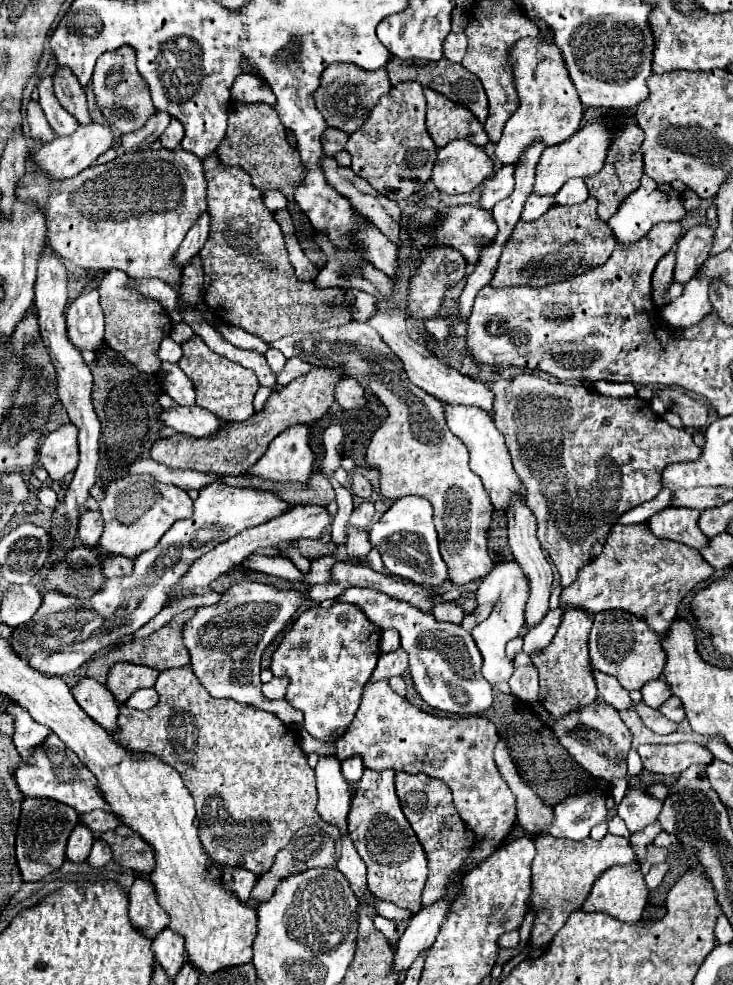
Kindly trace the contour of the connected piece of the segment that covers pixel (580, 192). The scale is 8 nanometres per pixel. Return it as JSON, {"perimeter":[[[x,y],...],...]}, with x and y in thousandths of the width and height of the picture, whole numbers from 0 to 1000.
{"perimeter":[[[778,182],[761,196],[759,196],[759,206],[761,208],[789,208],[802,200],[799,186],[794,182]]]}

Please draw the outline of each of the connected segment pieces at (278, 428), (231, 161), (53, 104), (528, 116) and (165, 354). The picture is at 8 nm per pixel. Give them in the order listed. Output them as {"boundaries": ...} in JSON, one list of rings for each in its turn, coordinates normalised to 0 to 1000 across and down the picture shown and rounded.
{"boundaries":[[[[428,373],[420,381],[407,383],[396,391],[377,395],[366,403],[360,415],[347,419],[333,429],[311,429],[306,438],[295,438],[295,442],[284,442],[284,446],[267,446],[246,440],[226,446],[216,446],[205,456],[205,464],[213,470],[221,470],[232,476],[259,476],[273,480],[292,480],[300,484],[333,482],[338,474],[344,474],[344,470],[349,470],[360,462],[363,454],[379,440],[385,440],[396,431],[428,429],[447,417],[447,413],[456,409],[453,395],[464,387],[464,383],[467,383],[467,375]]],[[[363,105],[325,107],[322,115],[314,115],[311,119],[308,139],[295,155],[306,168],[330,170],[344,180],[344,188],[357,196],[368,192],[379,192],[390,198],[393,204],[398,204],[404,186],[412,184],[417,176],[409,165],[407,153],[396,149],[390,143],[390,129],[382,125],[377,111]]],[[[70,77],[60,78],[60,80],[52,84],[52,96],[53,106],[57,107],[57,111],[60,111],[60,117],[63,117],[65,125],[68,125],[68,129],[71,129],[79,137],[98,137],[98,133],[104,133],[108,126],[104,121],[79,105],[79,101],[76,101],[76,96],[74,96]]],[[[739,36],[709,40],[698,48],[696,64],[701,70],[701,84],[709,98],[709,109],[693,121],[682,143],[677,145],[674,157],[685,168],[704,168],[709,155],[723,143],[739,141],[745,147],[764,147],[791,131],[797,107],[780,86],[767,54],[756,44],[739,44]]],[[[226,342],[226,344],[218,348],[216,362],[218,362],[221,366],[243,369],[243,366],[246,366],[246,362],[248,362],[248,352],[246,352],[243,348],[237,348],[232,342]]]]}

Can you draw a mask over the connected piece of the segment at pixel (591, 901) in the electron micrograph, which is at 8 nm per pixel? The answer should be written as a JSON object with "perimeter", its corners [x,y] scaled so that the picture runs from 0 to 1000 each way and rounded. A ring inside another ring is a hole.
{"perimeter":[[[865,874],[862,878],[854,878],[854,880],[832,880],[829,884],[824,884],[802,913],[797,915],[794,923],[802,925],[802,927],[827,927],[843,935],[851,935],[851,937],[868,937],[876,933],[876,925],[881,921],[881,913],[884,913],[884,901],[879,896],[879,888],[873,884],[873,878]]]}

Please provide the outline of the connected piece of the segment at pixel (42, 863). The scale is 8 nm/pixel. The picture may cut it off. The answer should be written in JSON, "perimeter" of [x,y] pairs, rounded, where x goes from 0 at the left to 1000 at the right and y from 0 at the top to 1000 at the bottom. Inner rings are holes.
{"perimeter":[[[35,809],[30,815],[30,827],[22,848],[22,874],[30,894],[55,894],[63,888],[79,884],[90,872],[90,854],[98,842],[106,838],[106,825],[74,811]]]}

